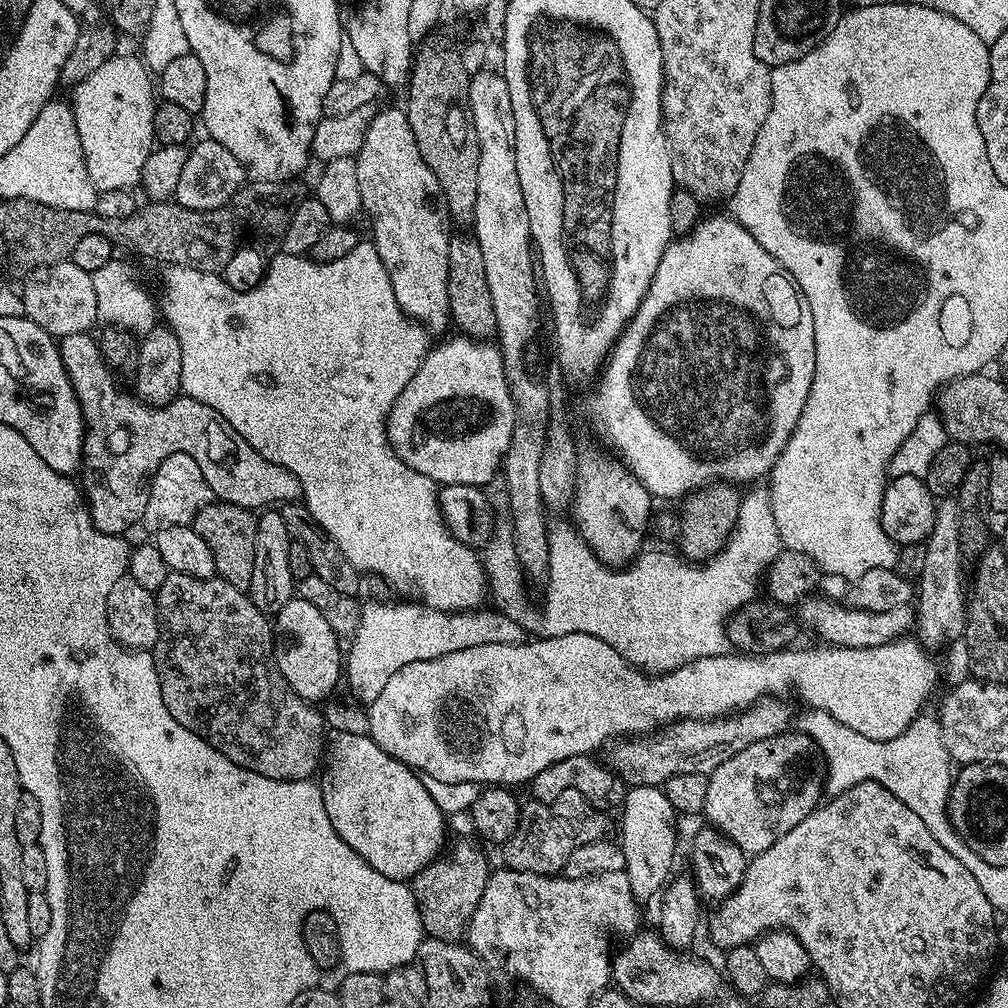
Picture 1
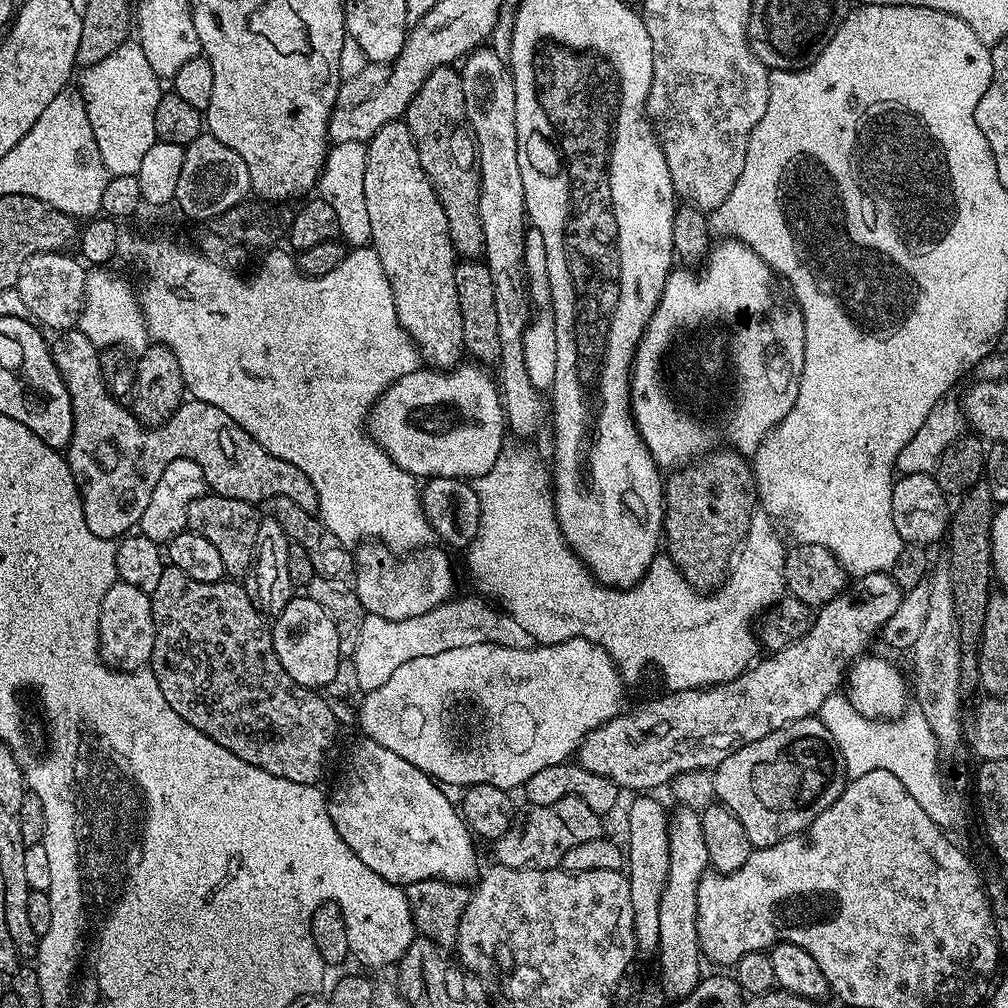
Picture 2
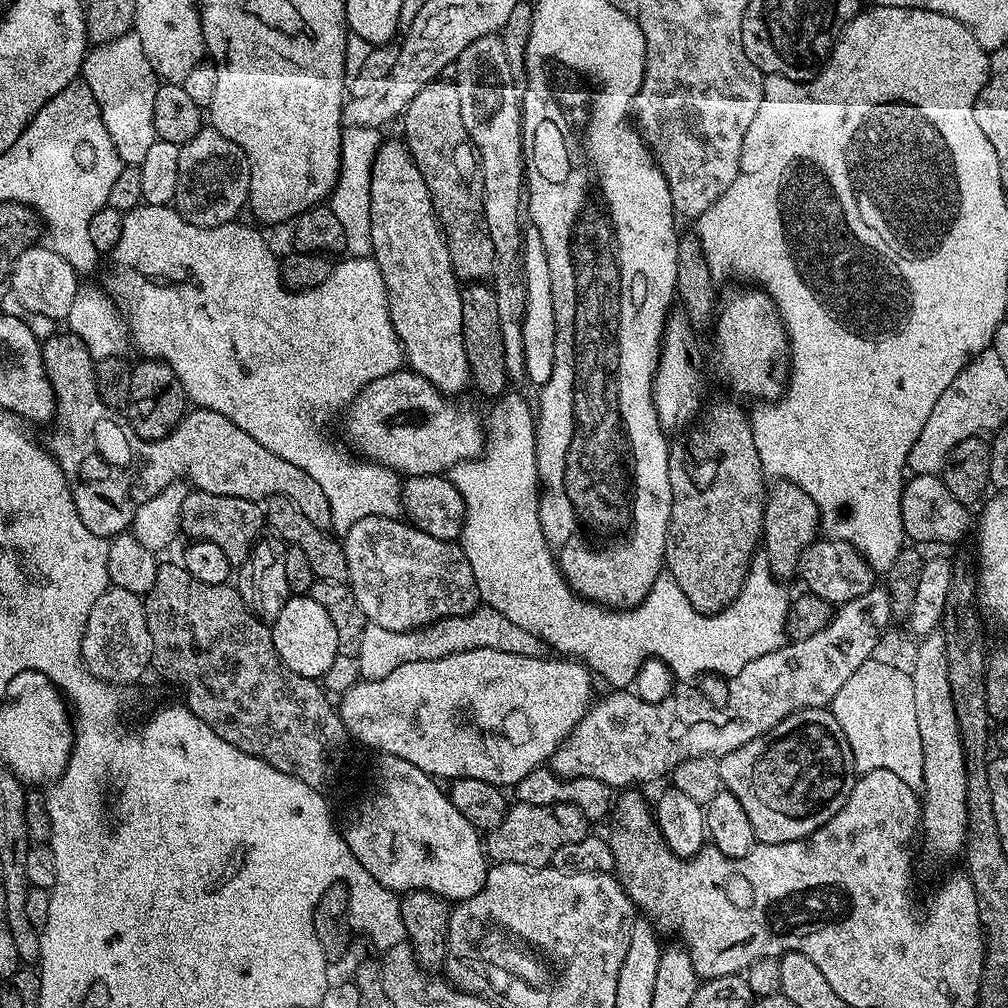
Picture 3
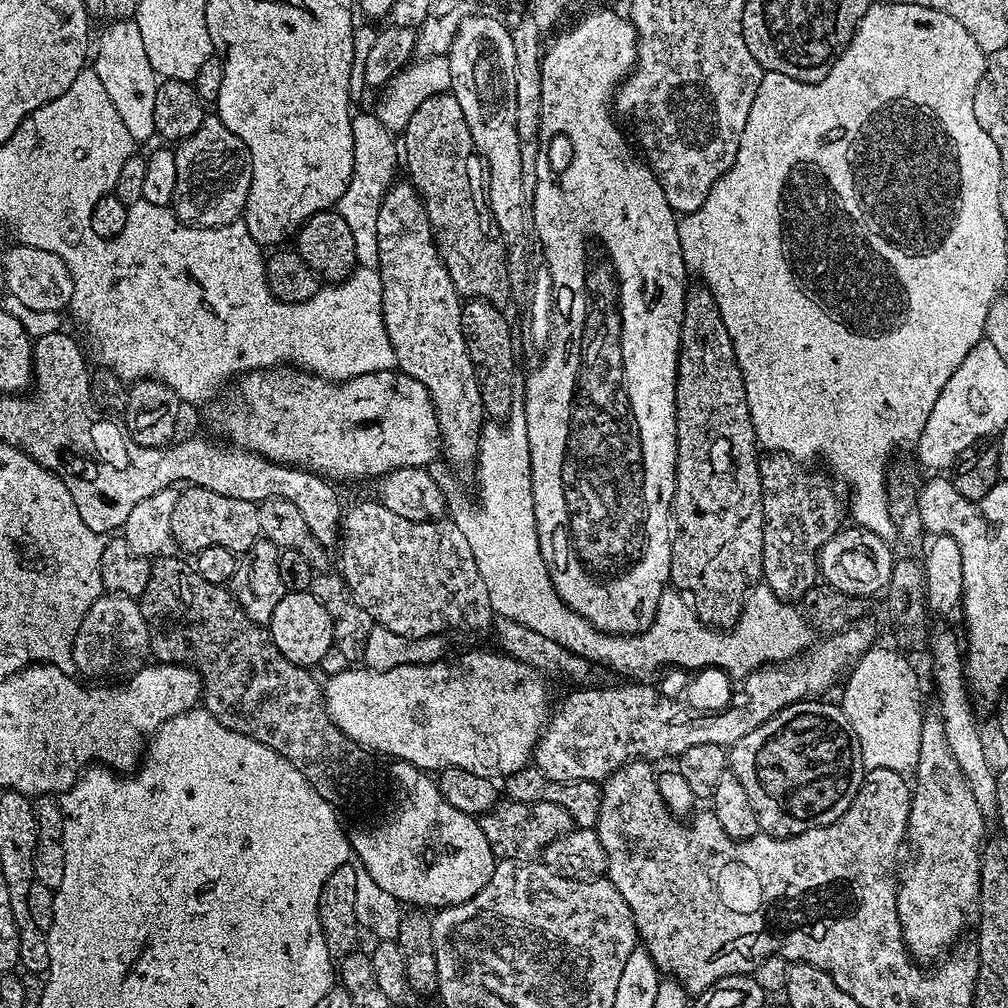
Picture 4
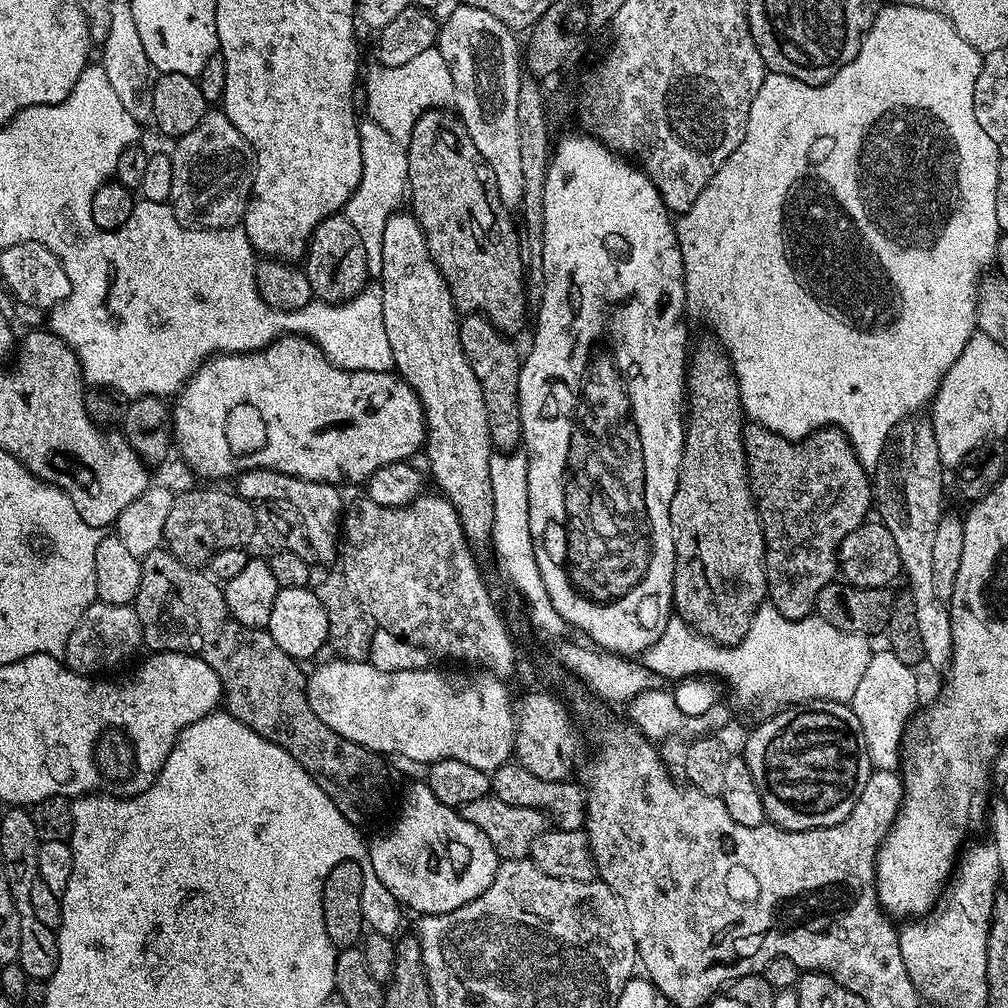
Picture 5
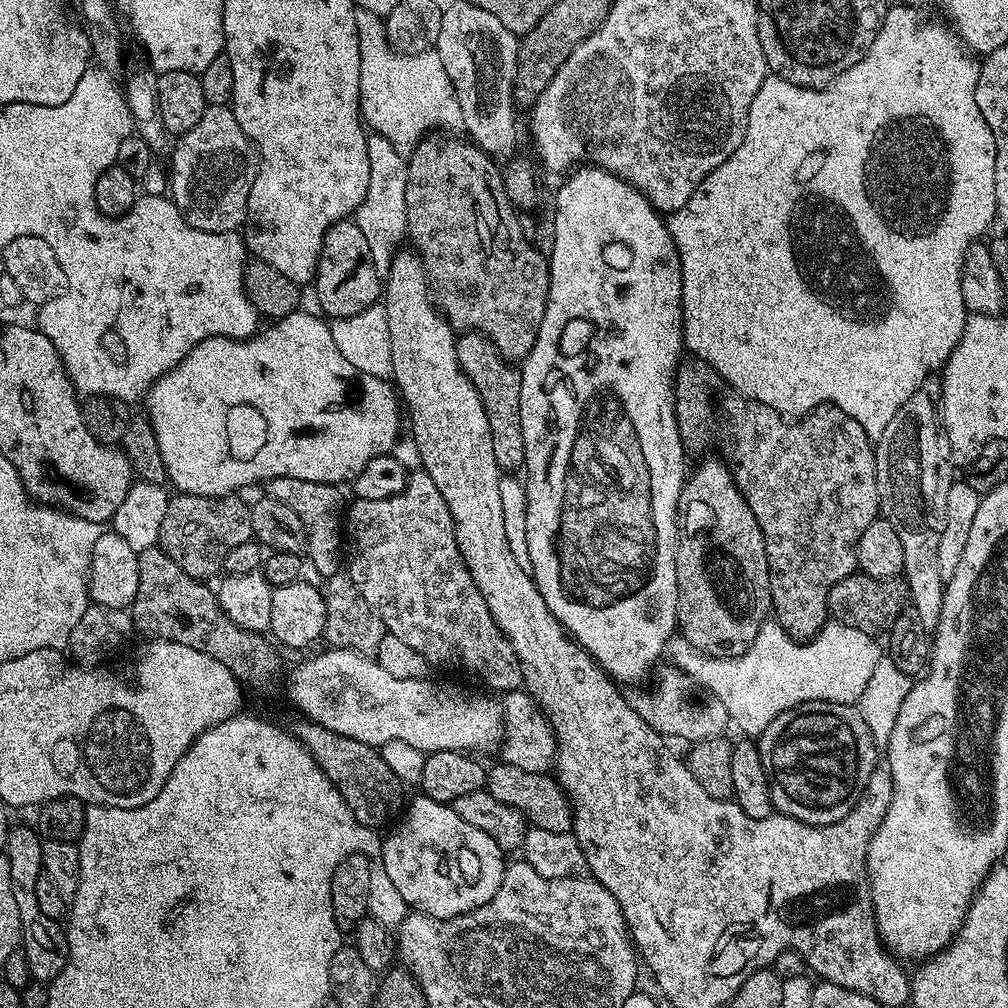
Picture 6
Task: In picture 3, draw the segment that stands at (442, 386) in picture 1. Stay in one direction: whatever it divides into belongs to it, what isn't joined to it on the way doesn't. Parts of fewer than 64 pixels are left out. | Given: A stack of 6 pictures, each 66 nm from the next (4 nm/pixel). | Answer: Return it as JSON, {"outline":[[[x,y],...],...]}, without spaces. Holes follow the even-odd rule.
{"outline":[[[401,370],[391,372],[370,382],[352,399],[343,417],[344,428],[348,431],[351,447],[365,460],[392,469],[397,474],[408,476],[435,476],[447,473],[455,464],[471,462],[486,447],[486,424],[468,404],[455,404],[455,399],[446,398],[426,378],[417,372]]]}

